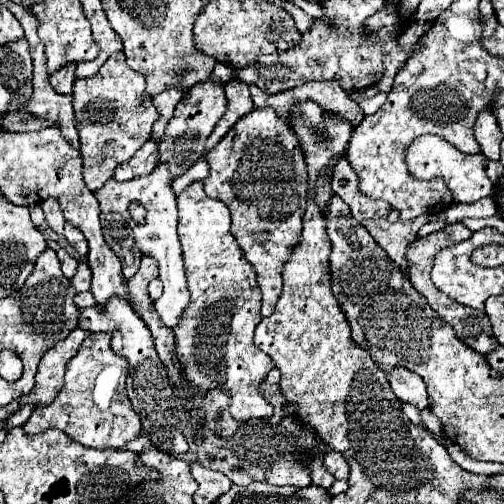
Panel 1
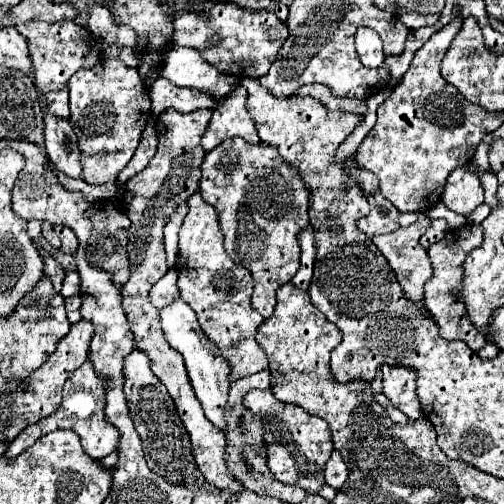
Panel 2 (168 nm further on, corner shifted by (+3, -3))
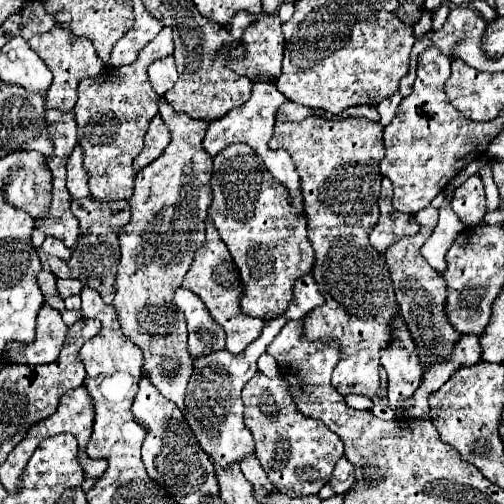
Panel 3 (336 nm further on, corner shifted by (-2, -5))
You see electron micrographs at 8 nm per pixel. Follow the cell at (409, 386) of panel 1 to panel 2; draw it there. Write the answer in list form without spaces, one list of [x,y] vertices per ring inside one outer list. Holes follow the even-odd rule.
[[[383,365],[383,395],[409,419],[423,417],[417,397],[417,373],[399,365]]]

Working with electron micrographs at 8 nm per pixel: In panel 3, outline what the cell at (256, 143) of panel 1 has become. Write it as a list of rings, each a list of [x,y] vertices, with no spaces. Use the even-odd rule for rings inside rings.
[[[228,145],[214,157],[212,205],[208,213],[240,269],[244,283],[242,311],[264,321],[278,317],[292,301],[296,279],[314,267],[306,215],[292,211],[290,191],[268,173],[262,159],[248,145]]]

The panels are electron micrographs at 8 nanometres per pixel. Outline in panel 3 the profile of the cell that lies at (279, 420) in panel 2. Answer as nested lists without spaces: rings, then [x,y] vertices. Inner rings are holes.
[[[260,371],[242,389],[244,421],[256,441],[256,457],[280,493],[290,497],[316,495],[332,475],[336,461],[344,455],[340,437],[320,419],[302,415],[282,377],[266,377]]]

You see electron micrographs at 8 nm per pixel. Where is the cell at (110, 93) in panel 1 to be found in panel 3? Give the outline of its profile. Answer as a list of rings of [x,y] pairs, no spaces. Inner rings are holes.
[[[172,29],[162,31],[140,51],[130,67],[104,67],[96,79],[82,79],[78,101],[74,105],[78,123],[78,143],[84,149],[84,167],[88,171],[90,193],[102,201],[128,199],[132,195],[134,169],[132,161],[144,147],[144,135],[150,119],[158,113],[158,95],[146,79],[146,67],[160,57],[172,55]]]

